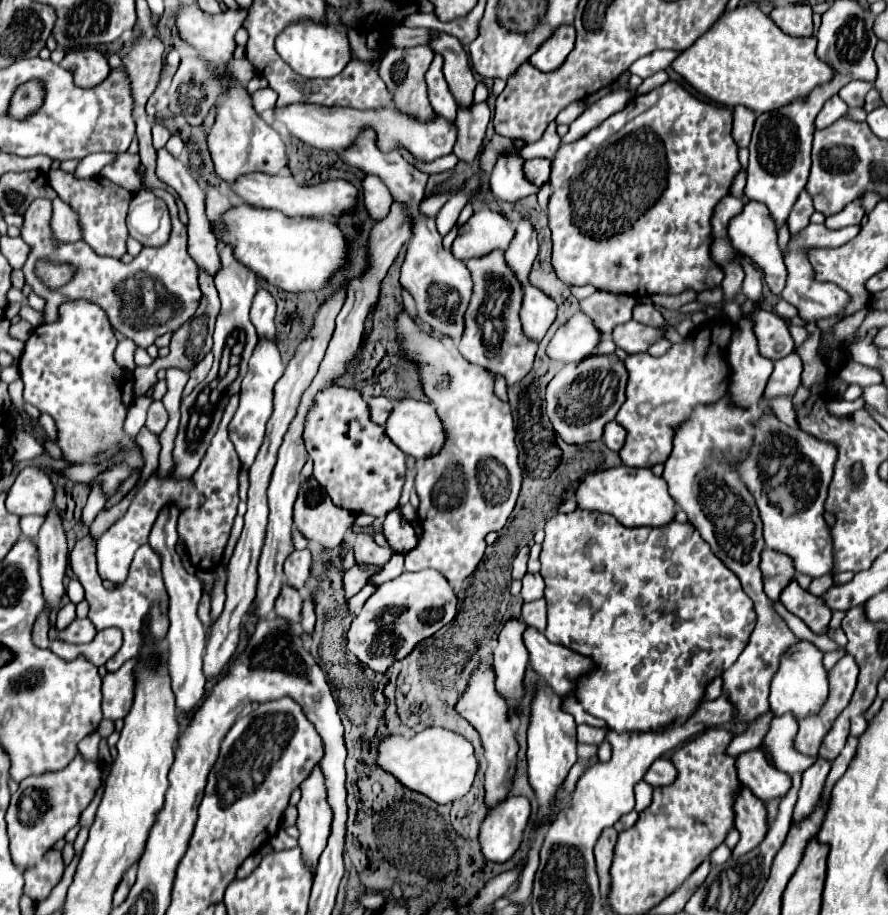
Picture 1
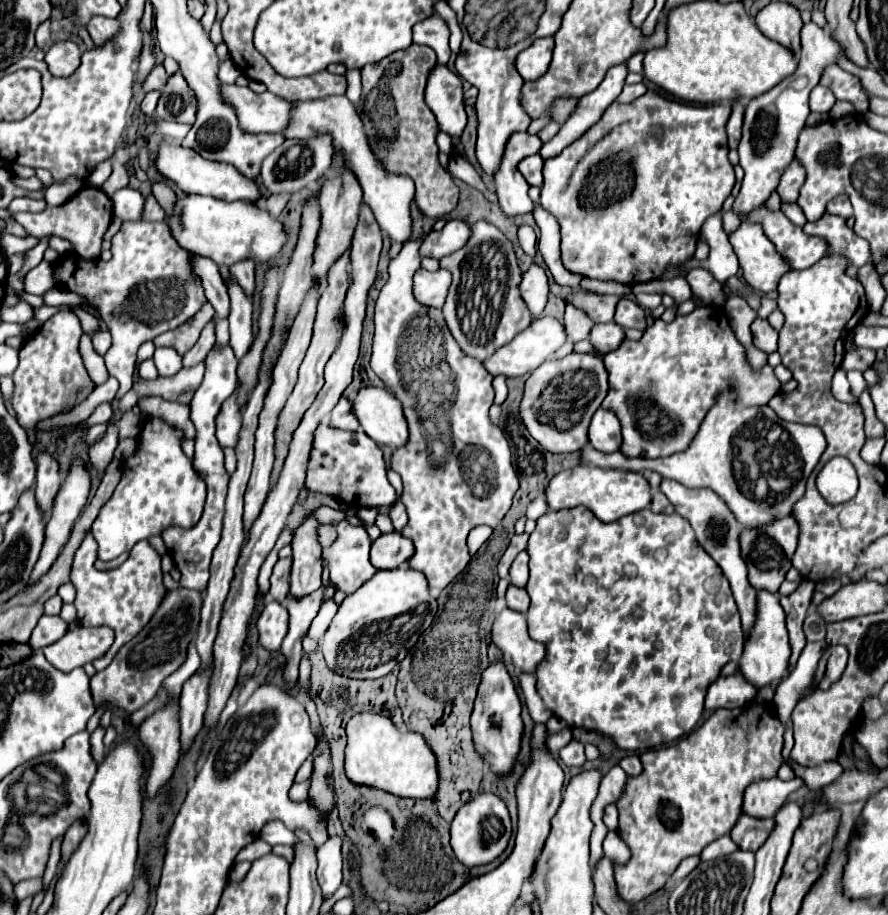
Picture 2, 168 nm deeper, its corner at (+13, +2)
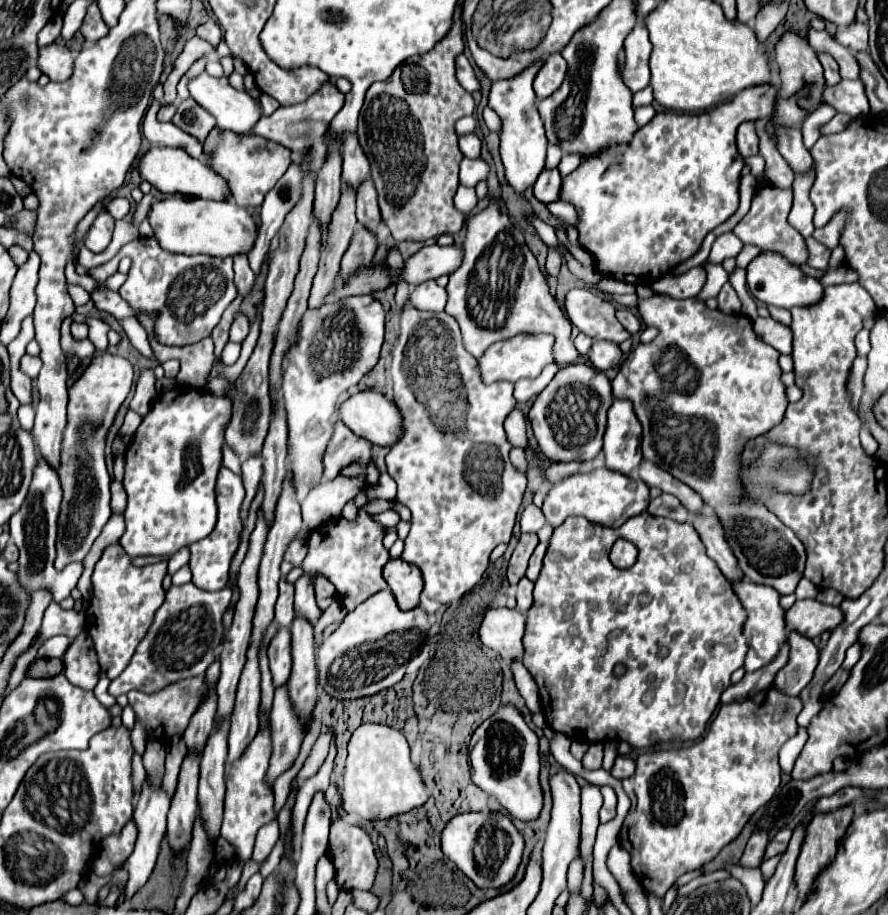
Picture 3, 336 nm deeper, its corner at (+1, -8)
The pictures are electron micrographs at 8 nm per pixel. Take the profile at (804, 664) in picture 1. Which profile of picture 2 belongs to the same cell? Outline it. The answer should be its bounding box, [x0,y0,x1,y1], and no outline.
[740,590,790,688]

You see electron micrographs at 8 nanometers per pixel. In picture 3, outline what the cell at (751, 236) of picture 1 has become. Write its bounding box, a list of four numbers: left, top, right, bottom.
[748,250,822,310]

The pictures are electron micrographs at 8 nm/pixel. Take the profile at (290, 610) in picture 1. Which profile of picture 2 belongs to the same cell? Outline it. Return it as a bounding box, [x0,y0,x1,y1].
[258,602,288,652]

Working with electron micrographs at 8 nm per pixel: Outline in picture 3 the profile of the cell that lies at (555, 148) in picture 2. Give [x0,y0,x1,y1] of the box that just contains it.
[558,156,580,176]

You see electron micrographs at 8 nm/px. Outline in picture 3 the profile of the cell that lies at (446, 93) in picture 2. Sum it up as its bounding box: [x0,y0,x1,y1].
[458,132,480,158]

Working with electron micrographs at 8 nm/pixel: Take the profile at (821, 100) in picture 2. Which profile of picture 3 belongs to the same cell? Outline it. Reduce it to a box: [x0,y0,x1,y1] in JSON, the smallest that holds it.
[822,80,870,118]

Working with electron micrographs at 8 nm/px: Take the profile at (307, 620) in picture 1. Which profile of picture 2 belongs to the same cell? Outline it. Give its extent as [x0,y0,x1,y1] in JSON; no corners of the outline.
[290,516,322,596]

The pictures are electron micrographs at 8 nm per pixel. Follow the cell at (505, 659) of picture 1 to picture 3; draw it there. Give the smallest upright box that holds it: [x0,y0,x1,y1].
[470,706,542,822]

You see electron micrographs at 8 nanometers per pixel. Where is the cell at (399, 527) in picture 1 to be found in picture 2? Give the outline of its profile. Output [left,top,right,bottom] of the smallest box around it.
[370,532,414,570]

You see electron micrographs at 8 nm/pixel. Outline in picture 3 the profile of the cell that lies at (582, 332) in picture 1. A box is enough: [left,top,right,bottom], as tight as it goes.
[478,334,554,384]

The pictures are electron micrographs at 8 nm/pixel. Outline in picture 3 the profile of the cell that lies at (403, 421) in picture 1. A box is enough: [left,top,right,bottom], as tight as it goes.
[338,390,404,448]

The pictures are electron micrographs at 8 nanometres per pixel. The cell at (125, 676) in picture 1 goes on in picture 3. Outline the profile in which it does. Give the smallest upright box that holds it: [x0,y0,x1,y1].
[108,584,232,698]

